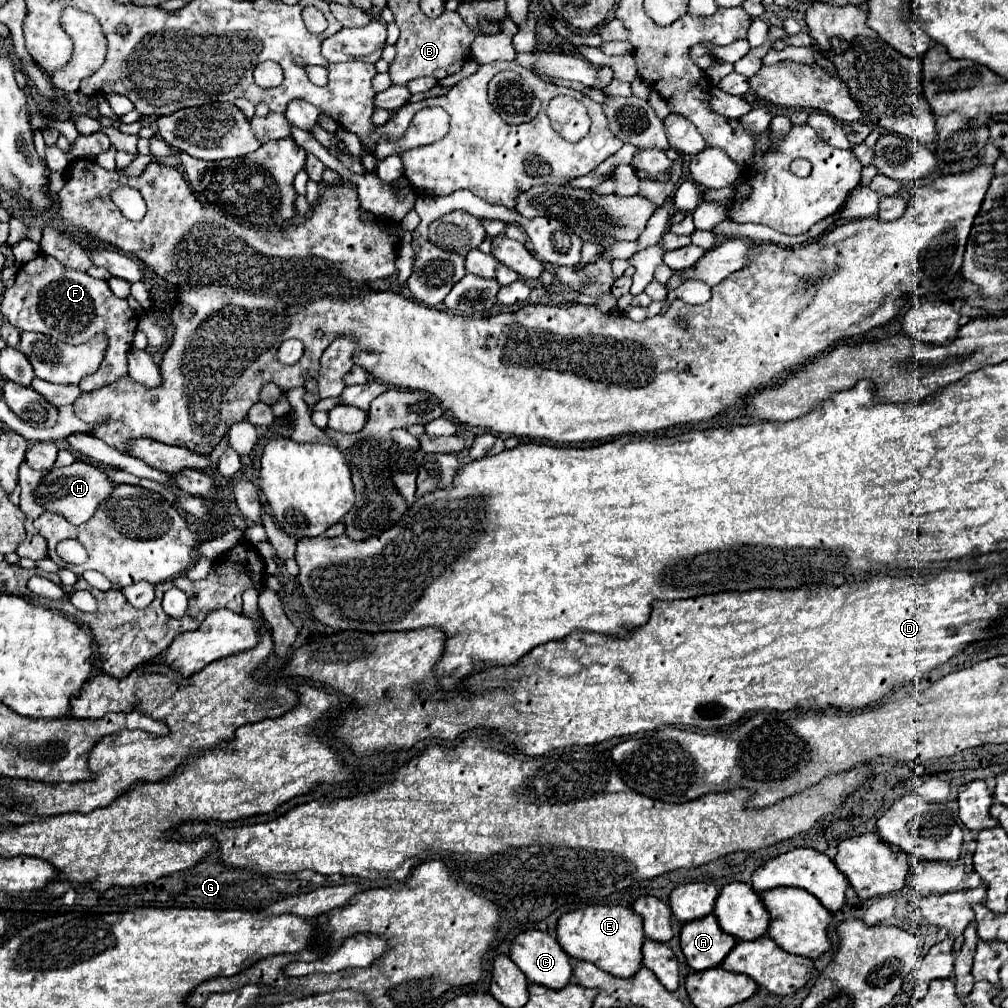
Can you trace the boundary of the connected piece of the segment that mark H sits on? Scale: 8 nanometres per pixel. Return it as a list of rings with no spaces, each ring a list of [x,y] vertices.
[[[77,460],[65,468],[51,468],[41,480],[39,488],[35,490],[35,496],[47,512],[55,512],[65,520],[69,520],[71,524],[79,526],[93,516],[95,508],[105,502],[105,496],[109,496],[111,490],[113,490],[113,484],[103,470],[95,468],[93,464]]]

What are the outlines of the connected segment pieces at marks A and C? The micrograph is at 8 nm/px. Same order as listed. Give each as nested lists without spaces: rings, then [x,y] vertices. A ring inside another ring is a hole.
[[[713,914],[687,922],[681,928],[681,950],[693,970],[719,966],[735,944],[737,940],[721,930]]]
[[[525,930],[517,934],[509,956],[529,982],[559,990],[571,980],[569,956],[547,932]]]

